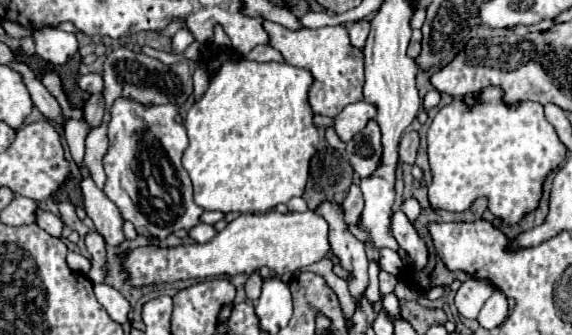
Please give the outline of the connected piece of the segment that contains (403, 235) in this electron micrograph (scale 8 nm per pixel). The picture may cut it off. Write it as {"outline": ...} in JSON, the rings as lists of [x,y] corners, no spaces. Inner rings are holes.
{"outline":[[[397,211],[397,213],[393,215],[391,231],[393,231],[393,237],[397,239],[399,247],[405,249],[405,251],[409,253],[409,257],[413,257],[417,263],[425,263],[427,247],[425,247],[423,239],[417,235],[415,227],[409,223],[409,219],[405,217],[403,211]]]}

